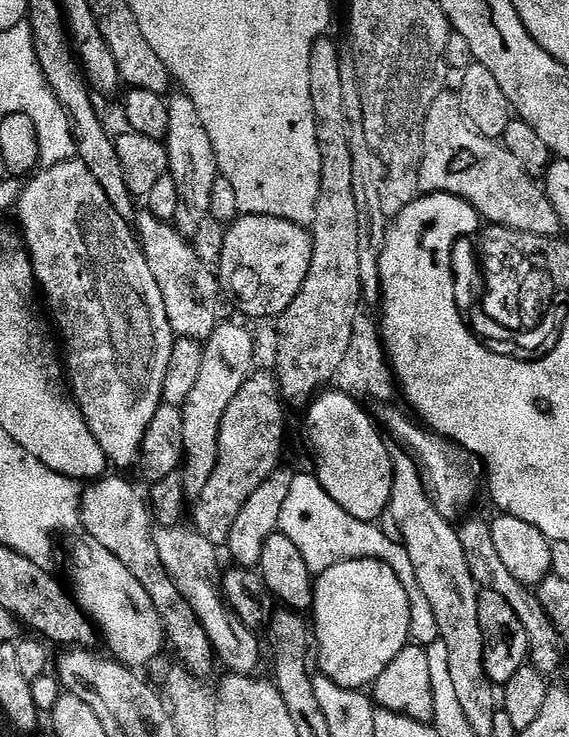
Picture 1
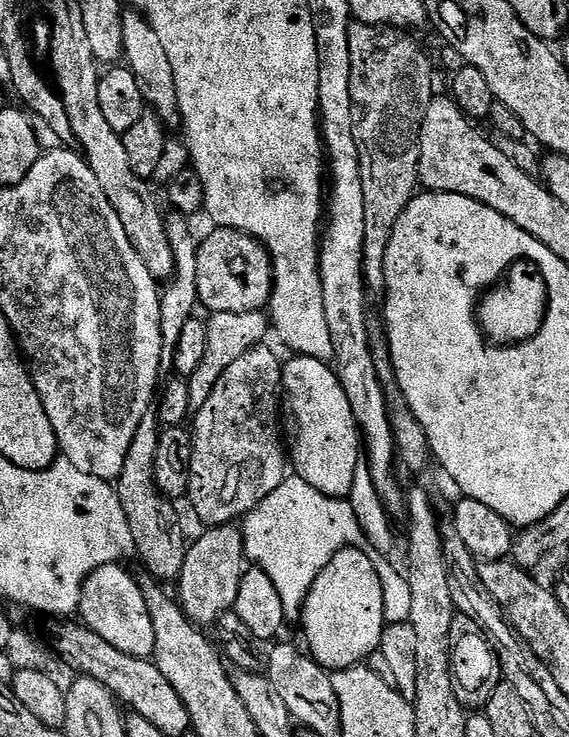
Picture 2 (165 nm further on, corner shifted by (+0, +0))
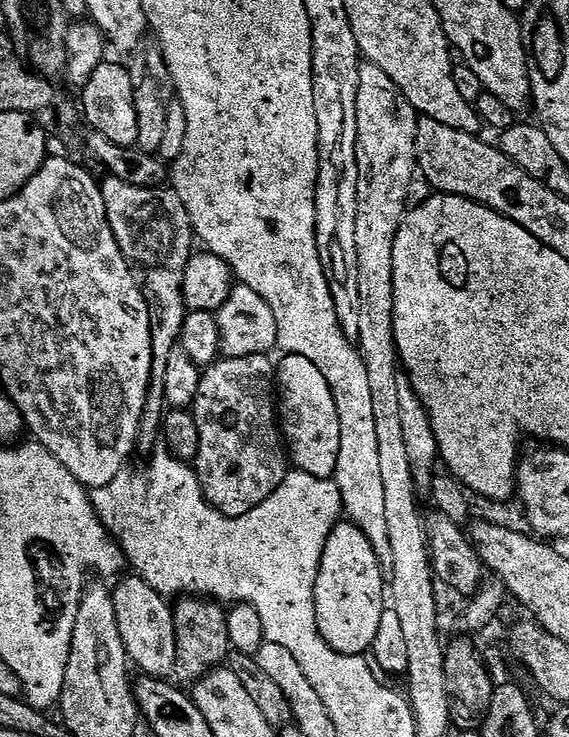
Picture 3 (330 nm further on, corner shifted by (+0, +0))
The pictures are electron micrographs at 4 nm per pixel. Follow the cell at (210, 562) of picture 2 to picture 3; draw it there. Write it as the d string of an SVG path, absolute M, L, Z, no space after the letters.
M180 598L172 609L176 635L176 666L174 680L177 685L191 686L214 668L221 667L230 655L228 643L228 612L211 598Z

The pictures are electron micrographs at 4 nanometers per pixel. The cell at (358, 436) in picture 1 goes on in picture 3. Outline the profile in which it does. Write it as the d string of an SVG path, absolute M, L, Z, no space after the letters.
M285 355L283 359L284 361L279 361L278 364L278 423L282 439L286 445L286 455L299 471L306 474L314 474L314 478L335 477L336 467L338 466L338 450L342 447L342 426L338 423L338 405L334 402L334 394L330 394L330 382L326 382L326 377L322 374L322 370L318 370L318 366L314 366L314 362L310 362L310 358Z

